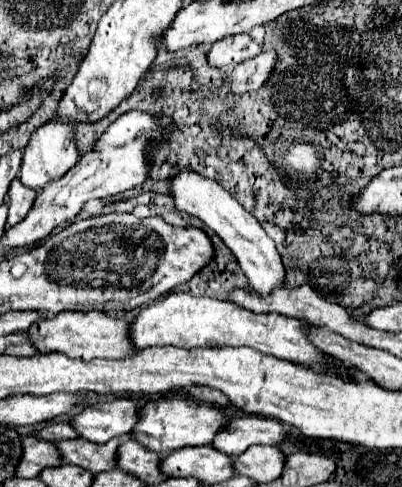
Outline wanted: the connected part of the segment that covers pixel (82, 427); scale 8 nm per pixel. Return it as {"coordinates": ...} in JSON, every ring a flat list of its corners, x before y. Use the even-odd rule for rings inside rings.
{"coordinates":[[119,397,111,401,97,401,85,405,79,415,75,415,69,425,79,433,79,437,107,443,111,437,121,437,133,429,137,421,137,405,131,399]]}

